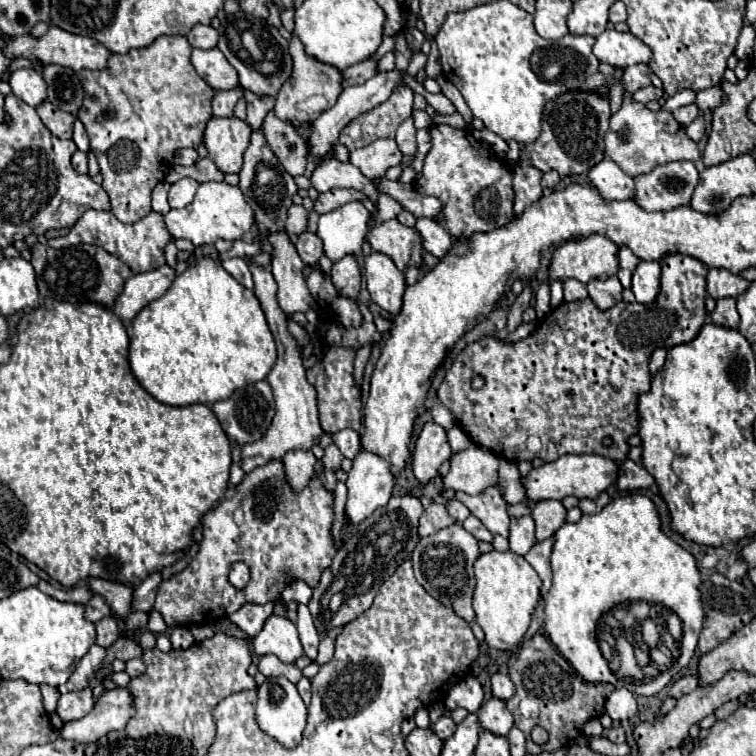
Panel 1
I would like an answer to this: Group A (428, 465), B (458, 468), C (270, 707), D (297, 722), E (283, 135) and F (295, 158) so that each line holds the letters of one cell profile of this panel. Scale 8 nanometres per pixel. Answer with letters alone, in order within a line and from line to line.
A
B
C D
E F

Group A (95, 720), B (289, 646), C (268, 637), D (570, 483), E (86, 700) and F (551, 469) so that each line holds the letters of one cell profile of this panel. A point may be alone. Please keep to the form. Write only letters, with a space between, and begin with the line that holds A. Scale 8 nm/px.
A
B C
D F
E

